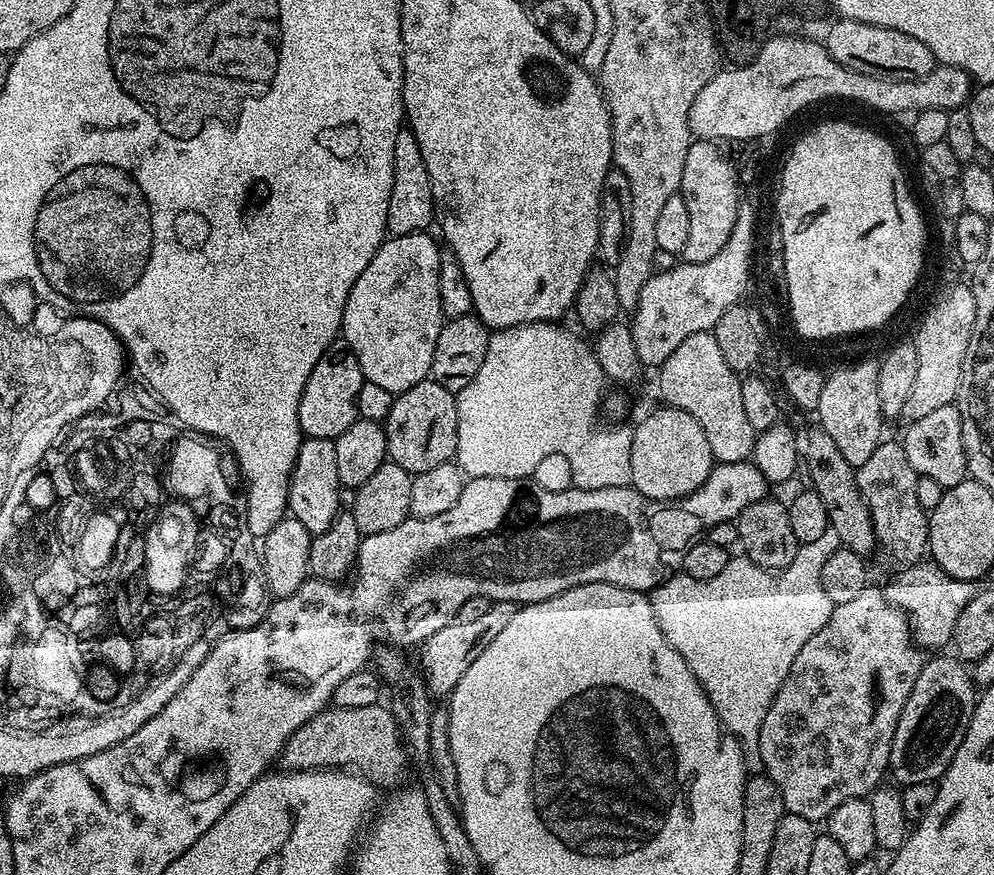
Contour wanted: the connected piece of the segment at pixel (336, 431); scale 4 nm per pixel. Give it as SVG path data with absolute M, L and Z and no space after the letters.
M333 346L318 358L314 370L310 370L310 378L306 378L306 390L302 390L302 398L298 402L298 422L300 431L305 437L326 438L335 440L342 434L342 430L347 430L358 418L358 390L362 390L364 385L364 375L362 366L358 366L358 358L347 346Z

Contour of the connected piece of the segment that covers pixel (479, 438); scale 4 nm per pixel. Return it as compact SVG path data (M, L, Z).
M541 322L539 324L519 324L513 328L501 328L493 331L488 337L486 358L482 358L482 366L478 366L478 374L458 393L456 398L456 413L458 414L458 442L456 443L455 463L459 464L465 477L485 476L486 478L518 478L523 480L533 475L532 471L544 460L544 452L557 452L564 456L568 468L572 471L571 483L577 488L627 488L632 483L632 428L599 428L596 425L596 411L601 411L602 397L605 395L606 377L602 366L596 360L595 351L584 340L579 340L572 332L560 328L556 322Z

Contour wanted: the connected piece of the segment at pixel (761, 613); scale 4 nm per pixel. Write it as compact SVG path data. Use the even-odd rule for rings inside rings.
M828 527L815 542L799 545L794 558L783 570L775 572L759 568L747 558L732 558L718 578L695 580L683 574L673 574L650 593L654 618L668 639L668 645L682 654L710 698L728 735L736 737L744 752L744 767L749 773L764 772L758 738L762 734L762 722L766 718L766 710L770 710L770 702L774 702L786 674L790 674L790 666L794 666L798 650L802 650L802 646L806 646L806 642L810 642L810 638L826 626L830 602L820 581L822 566L826 566L826 558L841 547L838 534Z

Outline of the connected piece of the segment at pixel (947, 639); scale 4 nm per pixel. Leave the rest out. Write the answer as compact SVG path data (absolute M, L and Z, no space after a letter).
M928 558L921 559L918 564L901 567L897 572L900 573L888 585L883 585L886 602L890 602L908 617L912 639L921 649L947 649L952 643L954 622L958 622L958 614L962 614L962 610L966 610L966 602L970 602L976 596L977 581L954 578Z

